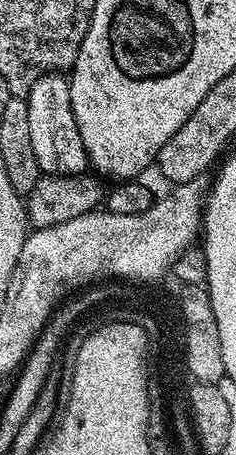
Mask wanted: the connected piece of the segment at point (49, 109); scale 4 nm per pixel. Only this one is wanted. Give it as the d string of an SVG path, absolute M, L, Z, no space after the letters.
M52 72L41 76L33 84L26 96L29 108L29 137L33 140L33 156L37 156L37 164L44 175L73 174L80 175L88 169L87 153L81 140L81 132L77 128L77 120L71 107L71 83L62 73Z

